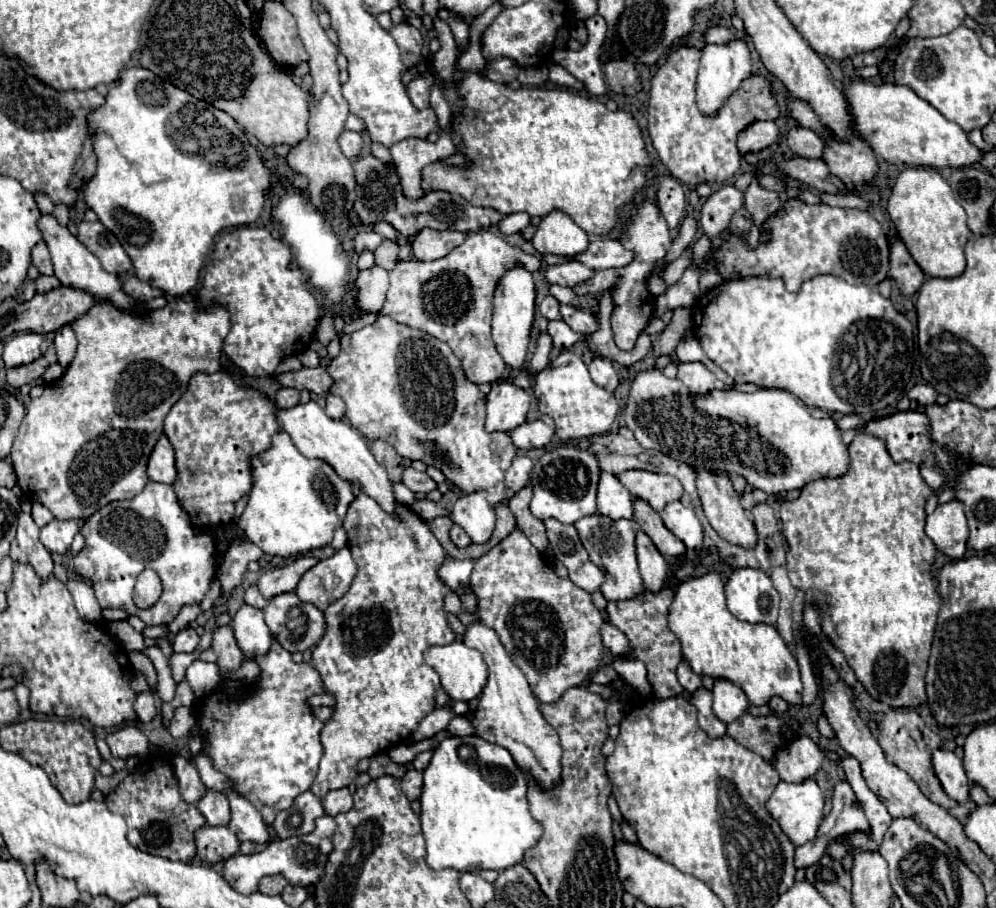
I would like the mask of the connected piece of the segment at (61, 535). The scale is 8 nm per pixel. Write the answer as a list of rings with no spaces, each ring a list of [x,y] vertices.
[[[53,520],[41,528],[41,542],[49,552],[65,554],[77,532],[79,526],[75,520]]]

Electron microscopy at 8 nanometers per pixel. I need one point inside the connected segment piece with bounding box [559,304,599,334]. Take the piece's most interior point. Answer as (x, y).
(579, 321)

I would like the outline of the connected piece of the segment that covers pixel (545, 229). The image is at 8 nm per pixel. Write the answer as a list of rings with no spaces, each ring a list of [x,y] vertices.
[[[553,210],[541,218],[531,242],[539,254],[575,256],[587,248],[589,236],[565,212]]]

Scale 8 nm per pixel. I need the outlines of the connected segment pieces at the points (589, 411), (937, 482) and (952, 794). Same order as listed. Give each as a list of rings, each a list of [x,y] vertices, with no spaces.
[[[563,350],[559,356],[555,356],[545,370],[535,374],[533,380],[535,380],[533,394],[537,398],[539,410],[541,410],[541,414],[547,414],[553,418],[557,436],[561,440],[577,440],[577,438],[607,434],[611,424],[617,418],[619,404],[617,404],[615,396],[611,392],[599,388],[591,380],[585,362],[569,350]]]
[[[921,464],[921,476],[925,478],[925,482],[933,488],[933,490],[941,490],[943,488],[943,474],[933,468],[933,466],[927,466],[927,464]]]
[[[935,750],[931,762],[935,768],[935,776],[943,784],[943,790],[947,792],[947,796],[963,804],[969,798],[969,782],[961,760],[953,752]]]

